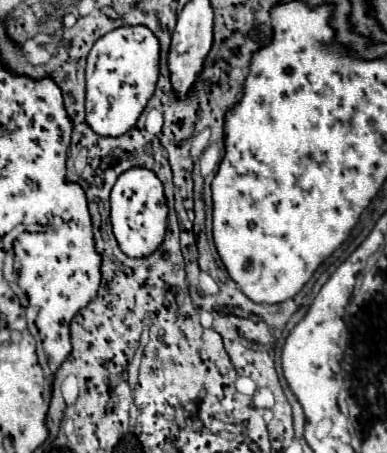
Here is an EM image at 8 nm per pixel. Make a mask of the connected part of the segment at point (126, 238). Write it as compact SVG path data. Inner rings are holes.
M124 171L110 193L110 221L120 249L128 257L148 257L160 247L168 227L168 205L164 185L154 171Z

